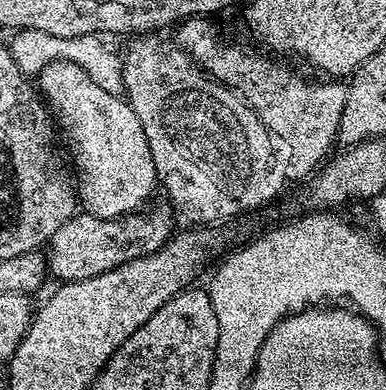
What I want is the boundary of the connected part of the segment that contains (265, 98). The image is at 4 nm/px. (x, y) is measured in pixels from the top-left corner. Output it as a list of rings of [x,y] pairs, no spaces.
[[[203,16],[177,23],[177,49],[184,51],[193,62],[197,62],[214,81],[228,87],[229,90],[240,92],[242,101],[253,108],[271,135],[281,145],[282,142],[286,145],[286,150],[290,153],[286,162],[284,161],[287,179],[309,179],[331,153],[330,145],[335,145],[340,116],[344,116],[346,86],[338,80],[313,82],[312,79],[289,70],[282,63],[285,61],[249,54],[240,43],[226,42],[225,36],[218,31],[214,22],[217,21]]]

